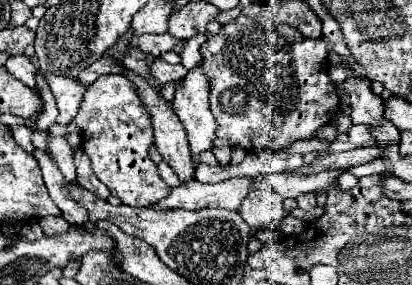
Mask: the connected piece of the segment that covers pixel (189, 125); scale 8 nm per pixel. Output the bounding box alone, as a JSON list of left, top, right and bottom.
[172,64,216,168]

